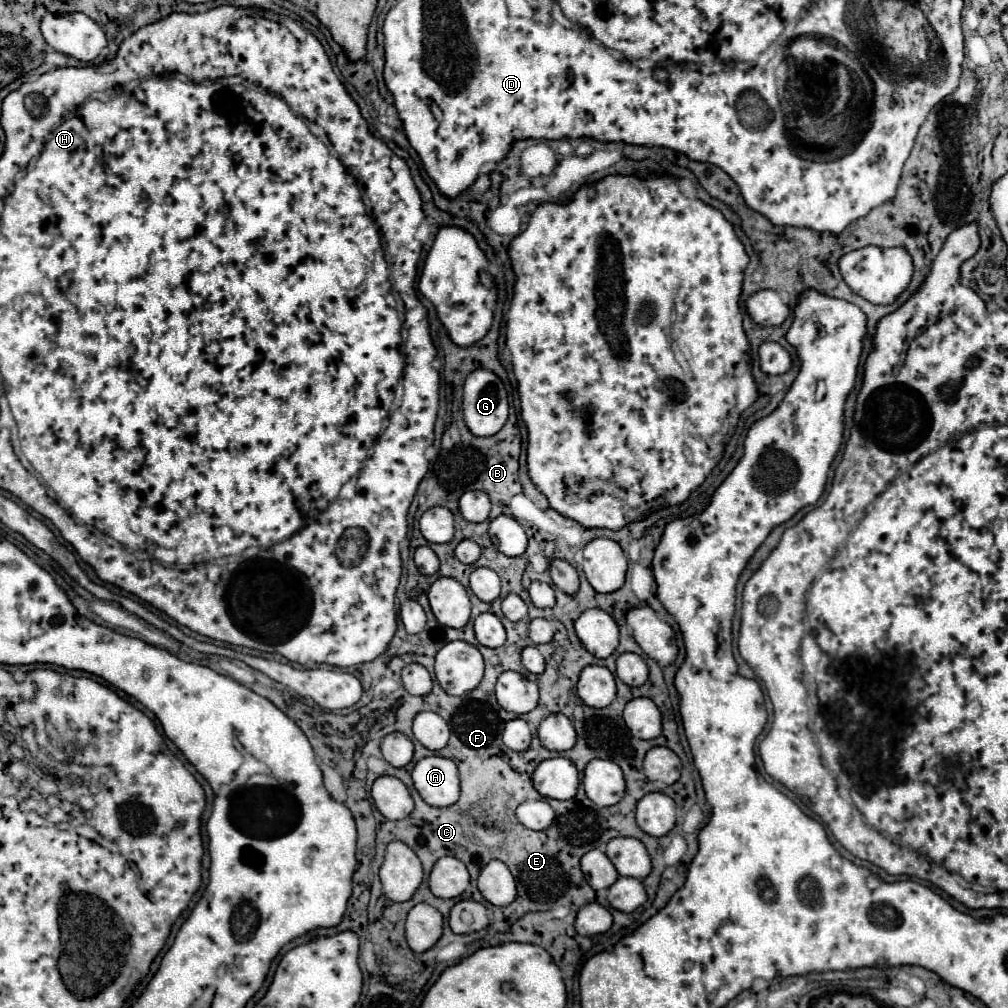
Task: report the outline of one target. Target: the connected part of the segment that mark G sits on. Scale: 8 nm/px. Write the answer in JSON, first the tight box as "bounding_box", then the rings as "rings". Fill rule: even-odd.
{"bounding_box":[463,369,509,437],"rings":[[[475,369],[465,379],[463,419],[471,433],[489,437],[501,431],[509,415],[507,391],[501,379],[487,369]]]}

